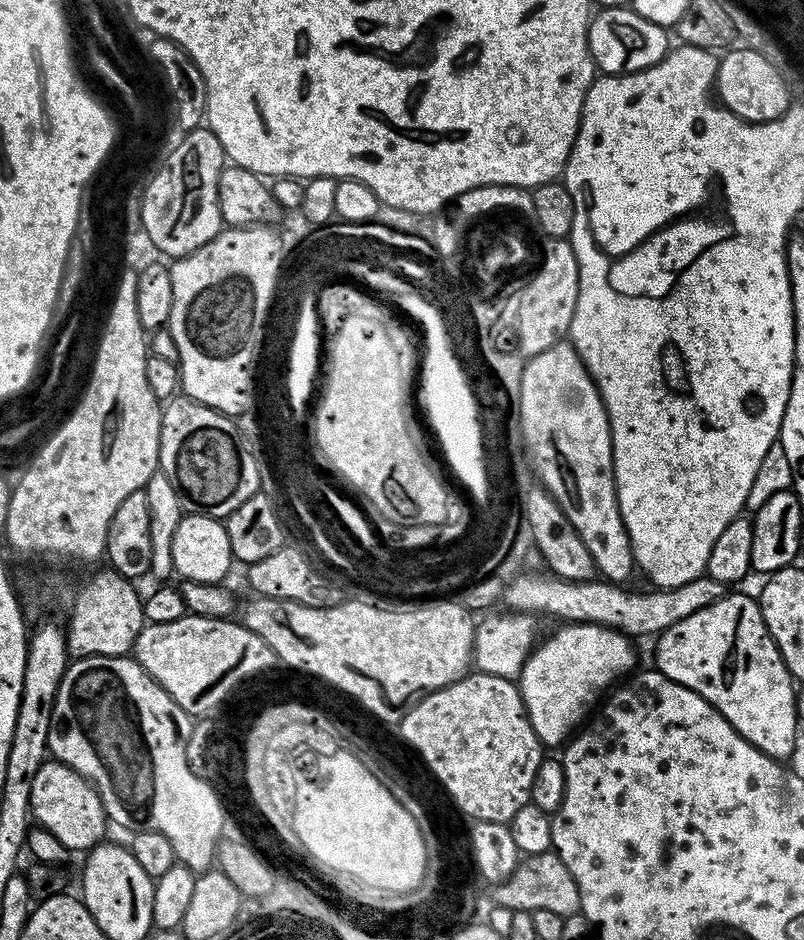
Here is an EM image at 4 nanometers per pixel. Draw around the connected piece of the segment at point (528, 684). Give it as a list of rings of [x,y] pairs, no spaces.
[[[565,623],[542,644],[533,647],[518,677],[518,687],[541,745],[563,745],[577,731],[576,723],[587,714],[588,707],[601,699],[600,692],[607,693],[623,672],[633,671],[636,652],[624,633],[600,624]]]

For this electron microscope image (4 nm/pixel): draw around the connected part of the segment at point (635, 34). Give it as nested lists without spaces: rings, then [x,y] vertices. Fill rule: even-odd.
[[[628,6],[604,8],[588,23],[588,45],[597,69],[606,76],[622,76],[626,72],[641,72],[654,66],[670,51],[665,25],[655,24],[639,16]]]

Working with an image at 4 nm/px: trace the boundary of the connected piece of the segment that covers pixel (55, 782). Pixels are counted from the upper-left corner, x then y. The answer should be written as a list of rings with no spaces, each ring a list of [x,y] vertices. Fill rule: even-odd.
[[[45,762],[34,774],[34,786],[30,790],[32,816],[39,827],[62,842],[68,849],[91,850],[105,839],[106,817],[100,796],[87,780],[72,768],[59,762]]]

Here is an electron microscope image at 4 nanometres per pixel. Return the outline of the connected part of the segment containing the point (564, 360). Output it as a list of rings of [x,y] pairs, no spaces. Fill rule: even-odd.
[[[561,342],[542,354],[527,357],[523,361],[524,369],[520,372],[520,404],[518,410],[522,414],[523,433],[528,442],[523,446],[526,460],[532,463],[539,483],[548,495],[562,503],[562,484],[570,478],[576,480],[574,472],[578,464],[574,460],[590,460],[596,464],[594,472],[616,472],[612,461],[612,431],[608,428],[608,415],[604,409],[604,399],[592,380],[588,369],[580,362],[580,355],[571,343]]]

